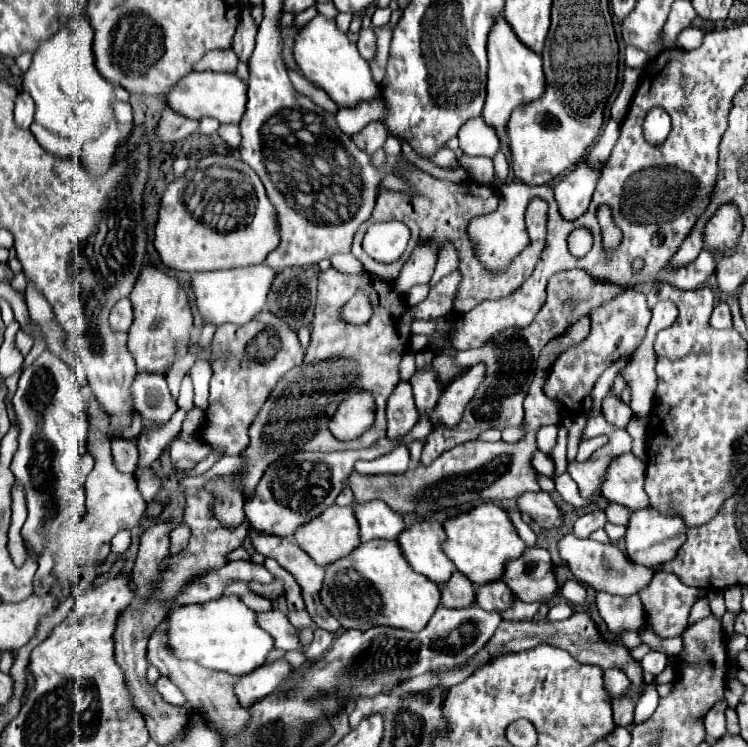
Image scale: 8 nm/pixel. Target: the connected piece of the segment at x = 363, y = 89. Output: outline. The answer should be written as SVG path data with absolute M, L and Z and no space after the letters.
M324 15L310 19L294 37L294 59L308 81L322 87L336 105L352 107L358 101L380 95L380 87L372 81L370 65L360 57L358 47L350 43L348 33L340 31L336 21Z

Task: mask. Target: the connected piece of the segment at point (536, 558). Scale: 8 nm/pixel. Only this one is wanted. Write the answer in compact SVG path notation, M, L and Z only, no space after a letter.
M540 547L526 549L524 557L508 563L502 581L526 603L550 603L558 593L550 553Z

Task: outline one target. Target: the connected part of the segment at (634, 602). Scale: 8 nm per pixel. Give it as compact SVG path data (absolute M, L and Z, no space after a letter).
M606 591L596 593L596 607L608 631L620 637L624 631L638 631L644 623L644 609L638 595L618 597L608 595Z

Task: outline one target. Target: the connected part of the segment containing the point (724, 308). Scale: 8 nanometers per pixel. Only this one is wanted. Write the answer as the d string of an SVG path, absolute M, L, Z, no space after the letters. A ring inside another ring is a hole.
M724 301L714 307L710 323L712 323L712 327L718 327L718 329L732 327L732 315L730 315L730 309L728 309L728 305Z

